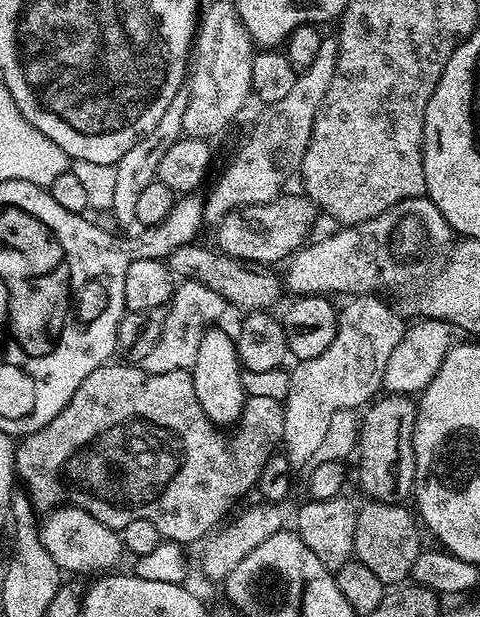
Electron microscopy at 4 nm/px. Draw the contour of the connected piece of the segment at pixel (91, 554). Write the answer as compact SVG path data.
M65 505L47 512L40 523L40 536L42 545L46 545L46 553L54 557L54 561L64 573L68 571L104 573L115 568L112 566L119 561L120 555L125 554L121 536L113 528L102 525L98 517L94 517L81 507Z

